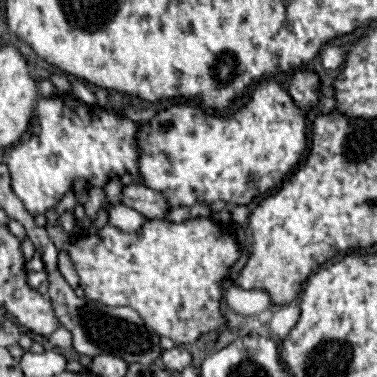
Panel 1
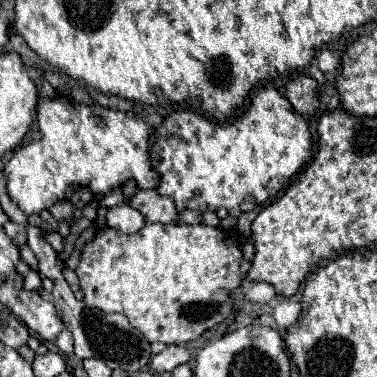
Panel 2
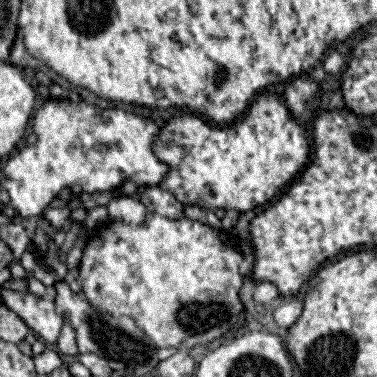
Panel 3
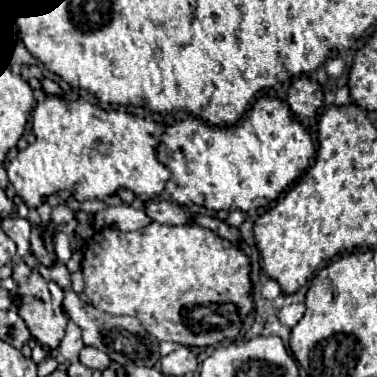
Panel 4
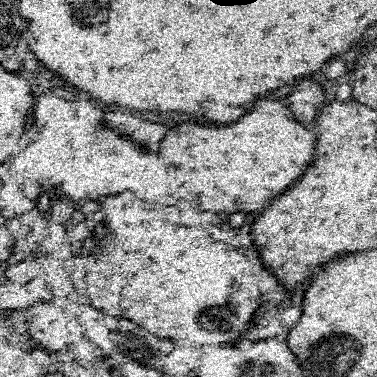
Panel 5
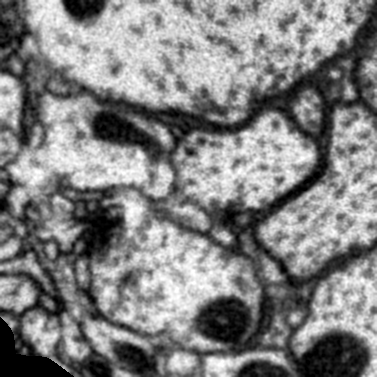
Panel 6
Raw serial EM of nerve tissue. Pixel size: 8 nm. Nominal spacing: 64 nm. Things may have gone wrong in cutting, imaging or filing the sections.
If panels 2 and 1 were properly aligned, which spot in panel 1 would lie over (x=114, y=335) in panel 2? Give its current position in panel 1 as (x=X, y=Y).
(x=124, y=328)

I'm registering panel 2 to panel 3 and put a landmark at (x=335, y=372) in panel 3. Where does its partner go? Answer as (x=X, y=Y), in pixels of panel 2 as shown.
(x=335, y=373)

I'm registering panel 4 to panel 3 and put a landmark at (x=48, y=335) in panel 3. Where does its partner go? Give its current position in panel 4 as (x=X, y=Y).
(x=49, y=337)

